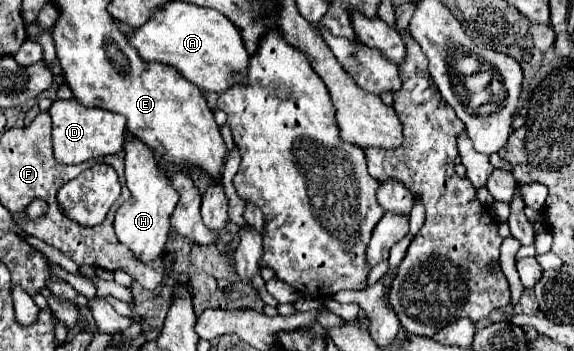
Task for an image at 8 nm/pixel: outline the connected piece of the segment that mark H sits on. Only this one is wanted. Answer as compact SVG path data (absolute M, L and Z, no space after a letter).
M137 137L125 141L125 181L131 197L115 213L115 233L123 245L127 245L141 261L159 257L165 249L169 235L169 217L179 201L179 193L173 189L169 177L159 169L153 151Z

